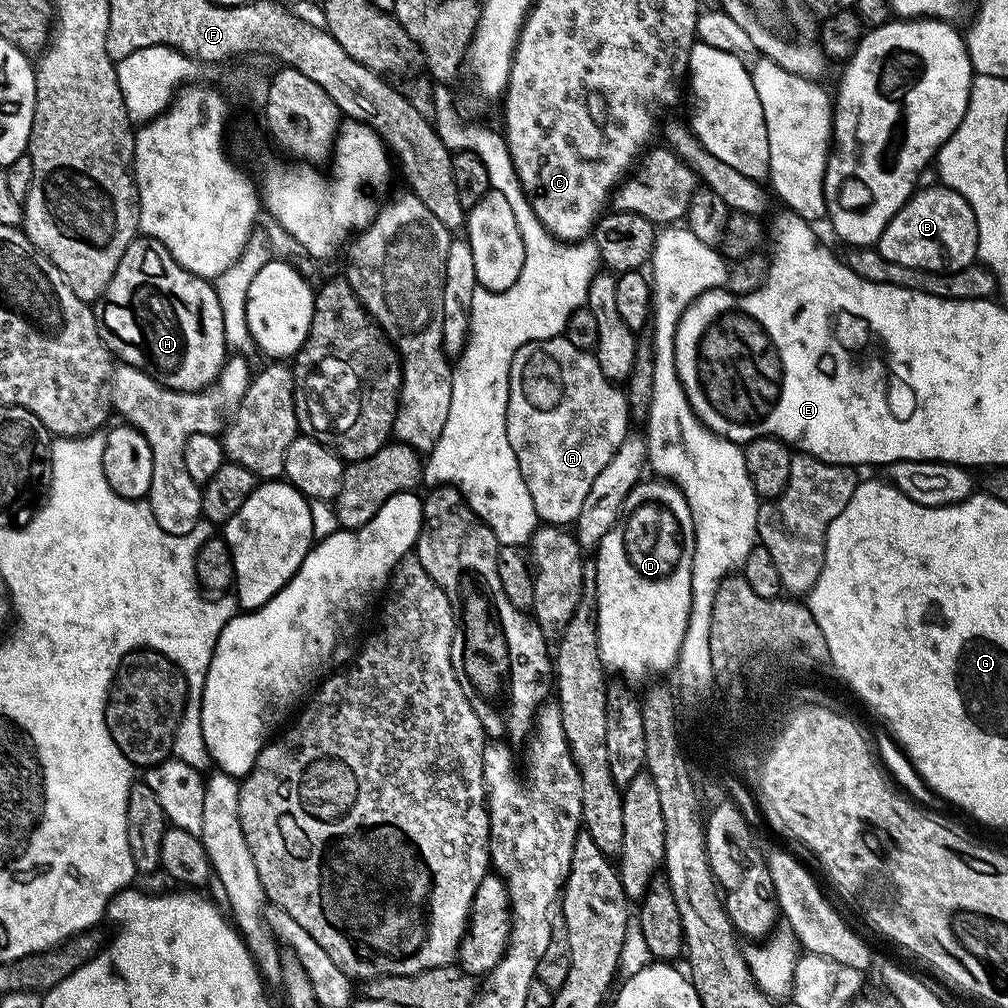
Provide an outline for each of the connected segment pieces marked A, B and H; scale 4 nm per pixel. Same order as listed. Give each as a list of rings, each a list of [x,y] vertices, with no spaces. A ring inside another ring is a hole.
[[[563,335],[535,340],[517,350],[508,375],[506,438],[514,446],[514,458],[518,458],[536,515],[545,525],[568,526],[578,518],[578,510],[582,510],[594,478],[602,474],[606,462],[614,458],[618,446],[630,434],[628,420],[630,409],[625,389],[602,374],[602,366],[598,366],[592,352],[578,350]]]
[[[943,186],[935,187],[921,187],[913,192],[898,214],[894,214],[886,230],[882,230],[878,245],[882,258],[914,270],[942,273],[957,272],[976,260],[978,226],[974,210],[970,210],[962,194]]]
[[[140,234],[130,242],[130,246],[126,246],[126,254],[122,254],[122,262],[118,262],[118,266],[114,270],[114,278],[110,278],[106,290],[99,300],[95,301],[94,311],[98,334],[113,357],[119,363],[129,364],[140,369],[147,376],[153,376],[162,386],[173,388],[179,392],[198,392],[214,384],[224,368],[226,345],[224,343],[224,335],[222,334],[222,306],[218,306],[218,294],[215,287],[200,276],[195,276],[194,273],[186,271],[170,254],[170,250],[166,250],[166,246],[162,246],[162,242],[158,242],[154,238]]]

